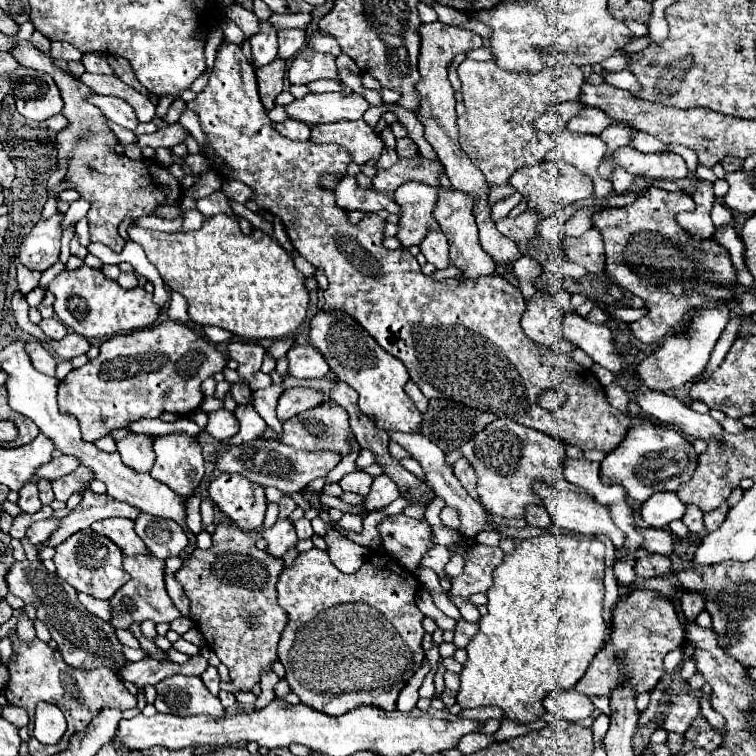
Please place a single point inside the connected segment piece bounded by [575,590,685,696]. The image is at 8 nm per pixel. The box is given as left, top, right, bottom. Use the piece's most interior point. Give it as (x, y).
(646, 626)

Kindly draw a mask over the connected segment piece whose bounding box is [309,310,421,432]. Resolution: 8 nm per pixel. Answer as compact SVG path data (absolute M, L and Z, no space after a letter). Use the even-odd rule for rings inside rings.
M319 310L311 320L311 344L323 354L331 372L351 386L359 394L359 408L383 430L401 430L415 432L421 426L421 414L415 408L415 402L405 394L403 386L409 380L409 374L401 360L391 356L387 350L379 348L379 344L365 332L353 316L341 310Z

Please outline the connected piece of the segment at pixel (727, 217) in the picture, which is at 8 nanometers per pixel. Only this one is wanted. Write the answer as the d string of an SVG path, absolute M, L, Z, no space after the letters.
M715 202L715 204L713 204L711 218L713 218L715 228L719 228L719 226L723 226L723 224L727 224L727 222L731 222L731 220L733 220L731 212L729 212L729 210L727 210L723 204L719 204L719 202Z

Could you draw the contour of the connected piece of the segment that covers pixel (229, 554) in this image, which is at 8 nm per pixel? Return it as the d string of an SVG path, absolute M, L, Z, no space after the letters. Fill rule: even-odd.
M217 526L217 532L213 534L213 544L211 544L211 548L207 548L207 550L195 548L195 552L193 552L193 554L183 562L183 566L175 572L175 580L183 586L187 598L191 600L191 618L193 618L195 626L201 630L201 634L203 634L203 638L205 638L205 644L207 644L207 646L219 656L219 660L229 668L231 680L229 680L229 684L223 684L223 690L227 690L227 692L251 692L253 686L257 686L257 684L261 682L263 672L269 672L269 670L271 670L271 664L277 660L277 642L279 642L281 632L283 632L283 628L285 628L285 624L287 624L287 614L283 612L283 608L279 608L277 596L275 596L275 584L277 584L277 580L279 580L281 568L283 568L283 560L275 560L275 558L267 556L267 552L257 550L257 548L255 548L255 540L253 540L251 536L247 536L247 532L241 532L241 530L235 528L235 526Z

